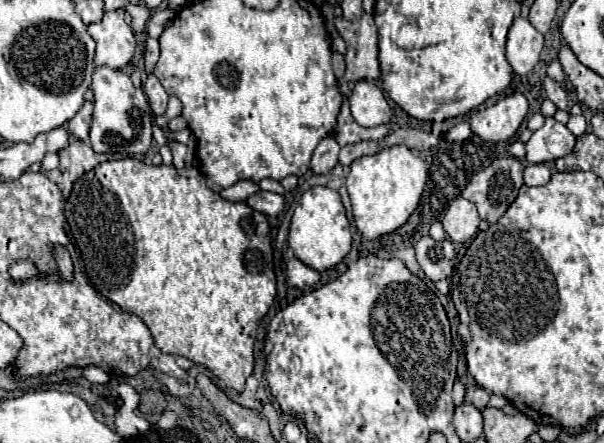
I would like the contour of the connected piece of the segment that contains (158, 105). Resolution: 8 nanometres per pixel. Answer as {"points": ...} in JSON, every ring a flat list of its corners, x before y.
{"points":[[148,74,146,80,144,80,144,92,148,96,148,102,150,102,150,108,156,116,164,114,166,112,166,106,168,106,168,92,162,88,162,84,158,82,158,78,154,74]]}

